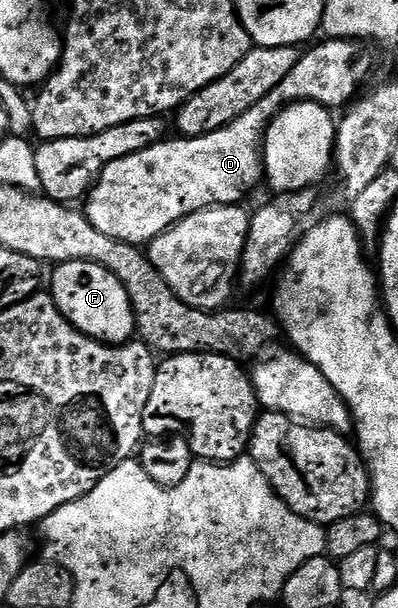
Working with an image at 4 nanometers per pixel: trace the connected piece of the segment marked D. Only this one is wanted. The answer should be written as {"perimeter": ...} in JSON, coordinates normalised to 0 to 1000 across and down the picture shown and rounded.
{"perimeter":[[[879,63],[812,67],[796,67],[776,89],[756,87],[719,132],[578,204],[495,227],[425,225],[357,250],[279,266],[241,294],[209,334],[206,344],[226,368],[286,395],[359,406],[487,349],[530,339],[611,334],[611,326],[658,299],[658,217],[706,179],[739,168],[796,168],[827,178],[882,169],[894,146],[935,115],[932,74]]]}

